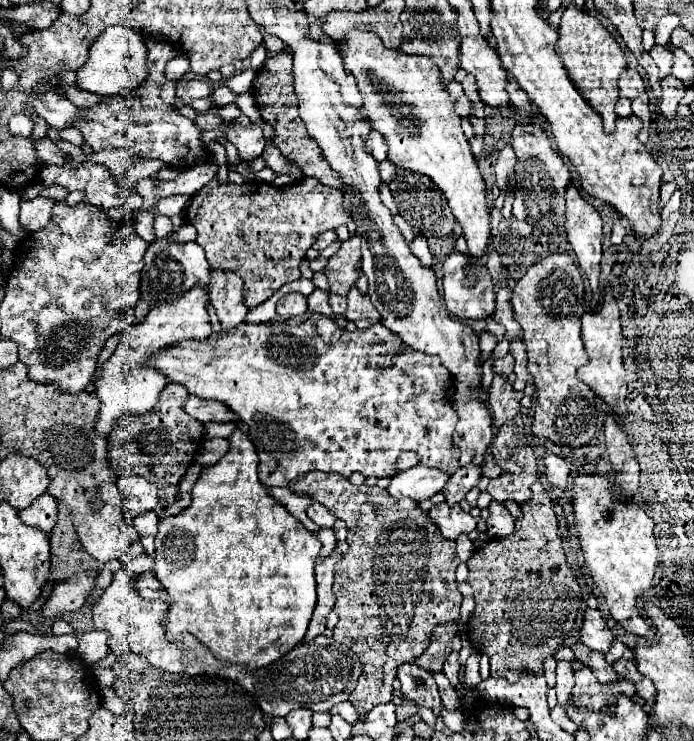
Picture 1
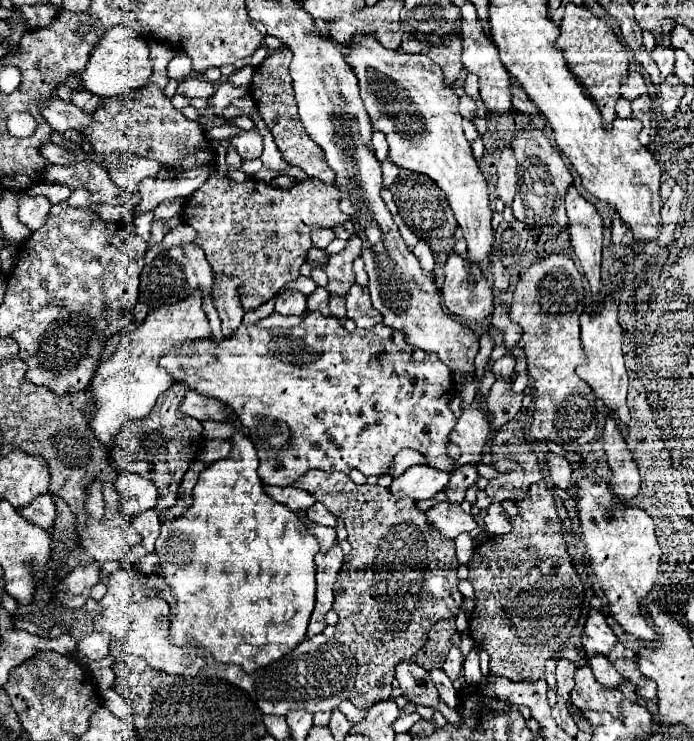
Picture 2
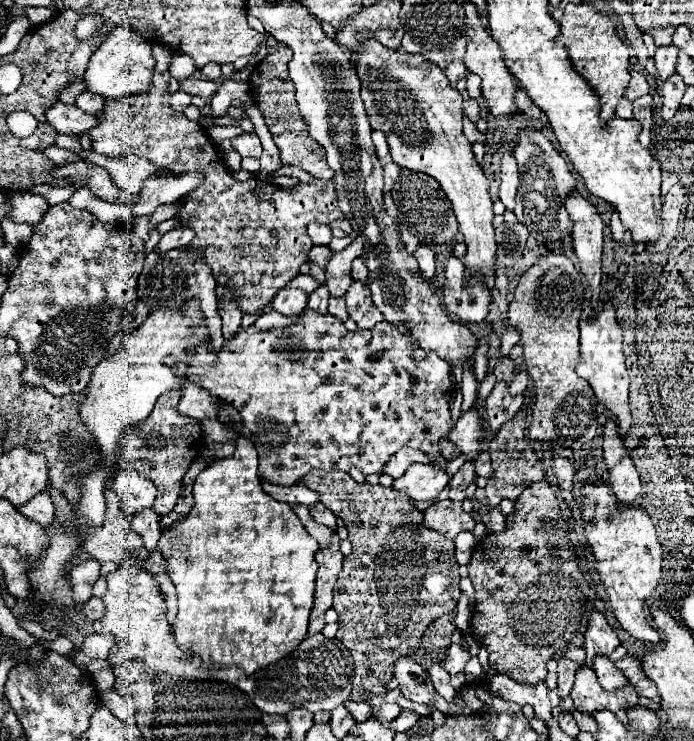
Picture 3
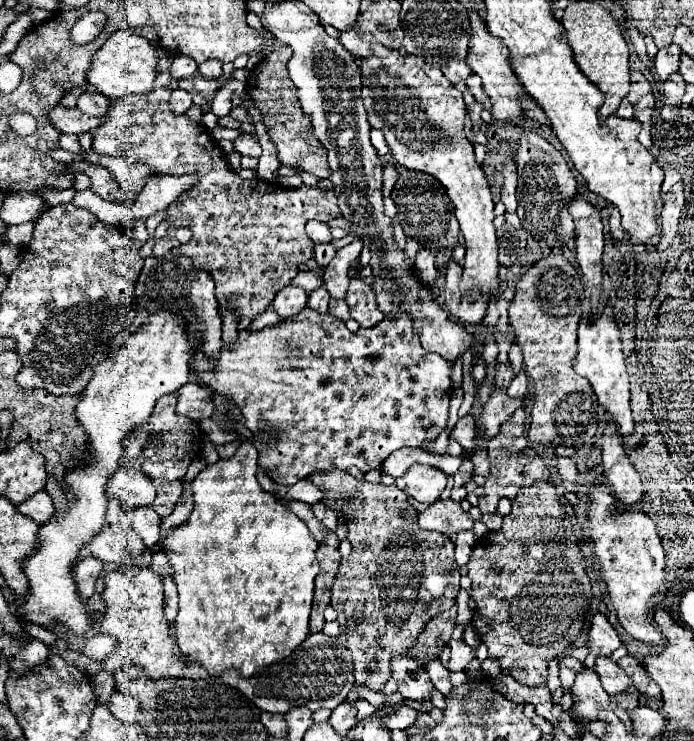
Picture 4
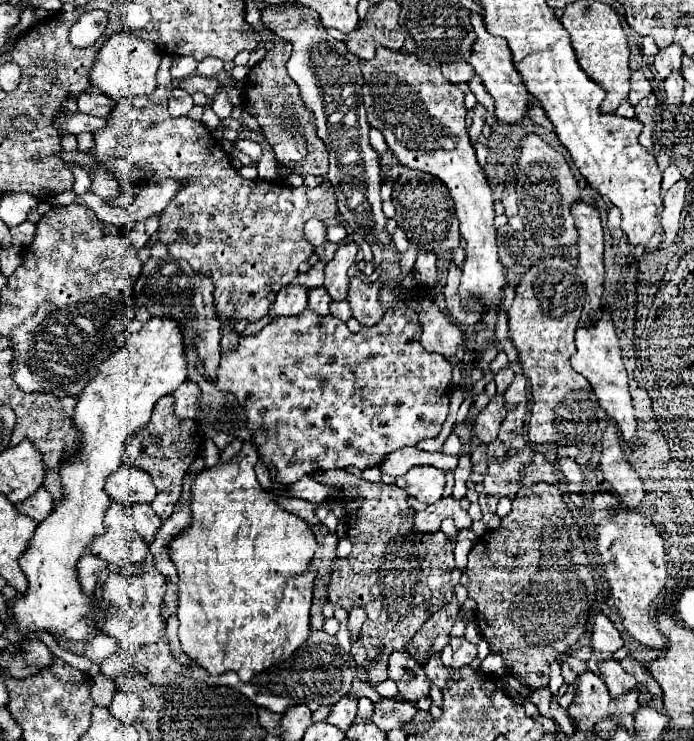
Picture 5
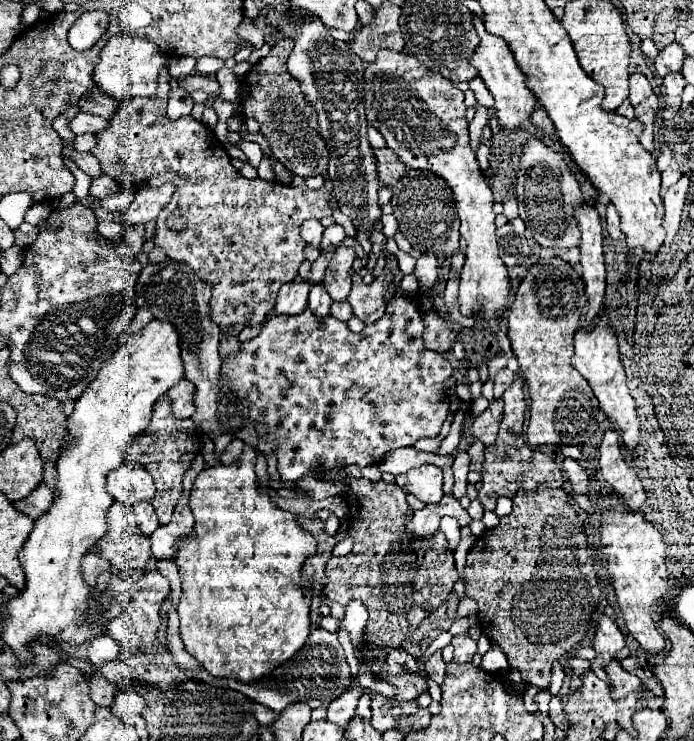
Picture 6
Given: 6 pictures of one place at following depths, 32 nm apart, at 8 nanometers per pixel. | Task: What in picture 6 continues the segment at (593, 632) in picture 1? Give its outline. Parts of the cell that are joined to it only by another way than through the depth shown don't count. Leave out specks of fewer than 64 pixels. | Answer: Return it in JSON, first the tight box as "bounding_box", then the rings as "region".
{"bounding_box":[590,614,624,680],"region":[[[600,614],[600,618],[598,618],[592,648],[596,650],[596,658],[590,660],[590,668],[594,674],[598,674],[602,680],[606,680],[606,674],[602,670],[604,662],[612,662],[616,650],[624,648],[624,634],[606,614]]]}

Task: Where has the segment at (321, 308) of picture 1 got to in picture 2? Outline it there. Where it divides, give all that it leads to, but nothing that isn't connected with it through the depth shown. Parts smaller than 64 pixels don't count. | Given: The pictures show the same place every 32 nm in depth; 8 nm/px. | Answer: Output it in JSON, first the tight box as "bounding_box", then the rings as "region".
{"bounding_box":[308,288,330,316],"region":[[[316,288],[316,290],[308,296],[308,310],[310,310],[310,312],[316,310],[316,312],[320,312],[320,314],[324,314],[324,316],[330,316],[328,298],[330,298],[330,294],[328,294],[326,288]]]}

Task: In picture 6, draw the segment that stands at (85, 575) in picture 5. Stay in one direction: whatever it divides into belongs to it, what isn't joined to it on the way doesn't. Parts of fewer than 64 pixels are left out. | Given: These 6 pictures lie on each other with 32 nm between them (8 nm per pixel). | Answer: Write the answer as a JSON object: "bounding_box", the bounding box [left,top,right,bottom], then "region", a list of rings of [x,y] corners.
{"bounding_box":[80,552,110,588],"region":[[[88,552],[88,554],[82,558],[80,568],[82,568],[84,582],[86,582],[90,588],[94,588],[94,586],[96,586],[96,578],[100,576],[100,572],[108,570],[110,564],[104,562],[100,556],[94,556],[94,552]]]}

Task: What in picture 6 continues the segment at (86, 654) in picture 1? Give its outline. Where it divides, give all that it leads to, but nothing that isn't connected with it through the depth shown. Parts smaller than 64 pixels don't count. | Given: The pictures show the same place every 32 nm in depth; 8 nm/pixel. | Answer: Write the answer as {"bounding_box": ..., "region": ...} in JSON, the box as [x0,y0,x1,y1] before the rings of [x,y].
{"bounding_box":[88,634,120,666],"region":[[[104,634],[104,636],[98,636],[98,638],[94,638],[90,642],[90,646],[88,646],[88,660],[92,664],[96,664],[96,666],[102,666],[104,662],[118,658],[118,650],[120,650],[118,642]]]}

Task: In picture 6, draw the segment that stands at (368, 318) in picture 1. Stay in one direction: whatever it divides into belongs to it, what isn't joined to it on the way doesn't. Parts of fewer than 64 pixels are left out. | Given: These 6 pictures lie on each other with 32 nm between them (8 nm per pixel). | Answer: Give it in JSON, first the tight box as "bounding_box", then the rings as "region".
{"bounding_box":[348,258,400,324],"region":[[[388,258],[386,268],[382,270],[382,274],[372,284],[364,284],[358,274],[352,274],[352,290],[350,290],[348,302],[350,302],[352,310],[354,310],[354,316],[358,320],[362,320],[364,324],[374,324],[386,312],[384,292],[390,286],[388,276],[392,272],[396,274],[396,280],[394,282],[398,286],[400,284],[400,268],[398,268],[396,258]]]}

